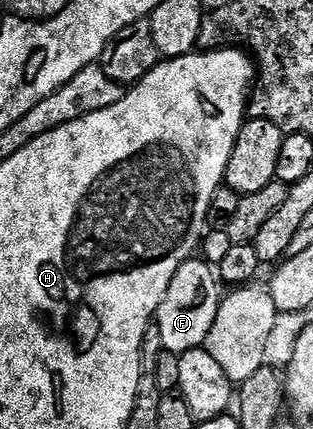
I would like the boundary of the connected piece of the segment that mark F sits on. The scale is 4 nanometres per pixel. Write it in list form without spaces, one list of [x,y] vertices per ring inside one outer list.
[[[195,256],[180,264],[176,276],[172,276],[172,284],[168,284],[168,292],[164,292],[164,300],[156,315],[163,351],[167,355],[181,356],[184,352],[203,349],[212,332],[212,324],[216,324],[216,312],[223,297],[218,271],[205,258]]]

